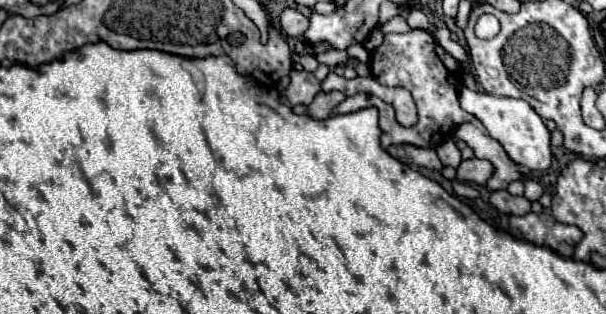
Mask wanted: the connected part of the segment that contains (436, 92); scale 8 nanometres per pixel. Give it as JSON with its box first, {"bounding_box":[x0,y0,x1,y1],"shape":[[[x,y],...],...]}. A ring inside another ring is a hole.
{"bounding_box":[369,29,473,149],"shape":[[[415,29],[409,33],[385,35],[383,45],[371,51],[369,67],[381,85],[407,89],[413,95],[413,101],[417,103],[417,111],[419,111],[419,121],[413,127],[405,129],[395,121],[395,109],[391,109],[385,103],[373,105],[379,109],[383,149],[387,149],[389,145],[401,145],[401,143],[435,149],[445,139],[453,137],[455,129],[461,123],[473,119],[467,111],[461,109],[459,97],[457,97],[459,95],[457,87],[463,79],[463,77],[457,77],[457,73],[461,73],[461,65],[449,53],[445,53],[443,47],[439,47],[437,41],[429,33]]]}

